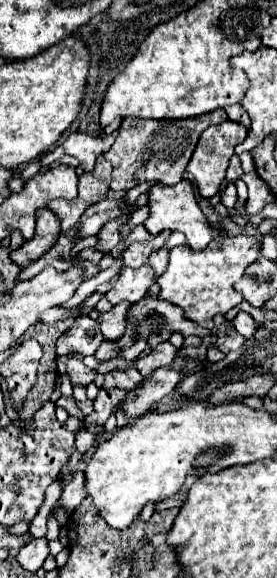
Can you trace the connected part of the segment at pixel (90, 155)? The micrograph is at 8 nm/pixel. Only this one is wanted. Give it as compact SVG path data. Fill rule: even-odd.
M118 131L113 132L107 136L88 135L88 133L72 133L62 145L58 145L54 151L46 153L40 157L40 165L44 169L48 169L54 161L58 161L60 157L64 155L72 155L80 161L80 167L90 173L94 169L94 163L96 159L106 153L110 149L110 145L113 145Z

